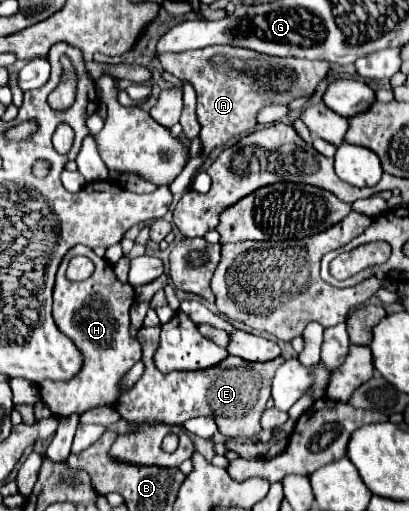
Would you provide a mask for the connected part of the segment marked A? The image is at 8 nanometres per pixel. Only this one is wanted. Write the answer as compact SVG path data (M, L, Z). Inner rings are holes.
M229 44L207 46L183 54L163 54L159 60L169 74L189 82L197 92L197 120L201 124L199 136L203 140L205 154L211 154L219 146L233 146L254 131L257 126L255 116L263 106L289 104L295 98L313 94L315 86L329 72L329 64L325 60L275 58Z

